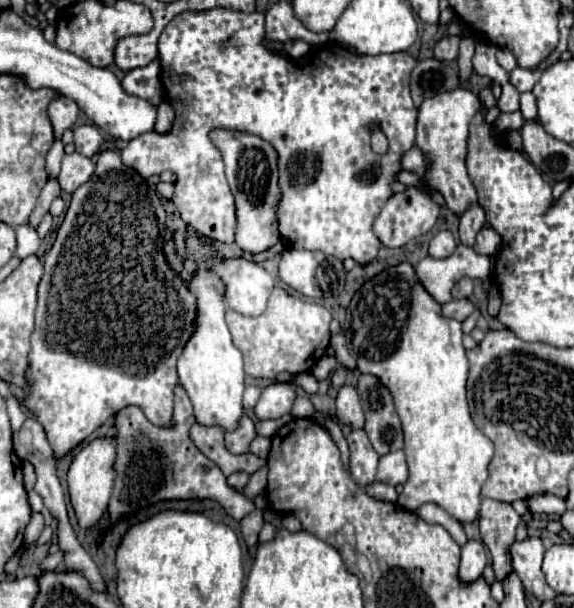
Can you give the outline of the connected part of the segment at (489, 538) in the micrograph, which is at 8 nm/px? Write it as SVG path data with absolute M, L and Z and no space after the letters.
M484 498L478 520L482 542L492 554L496 578L502 580L512 570L510 548L516 540L516 526L522 522L522 516L506 502Z

